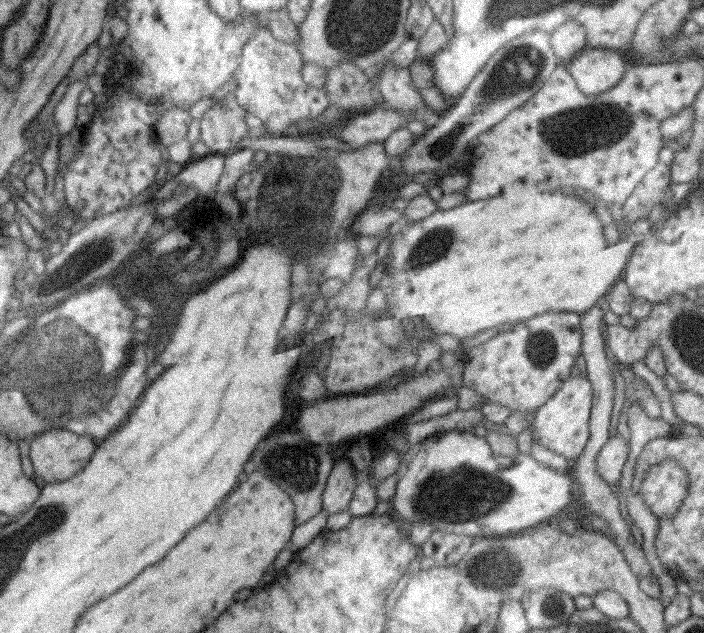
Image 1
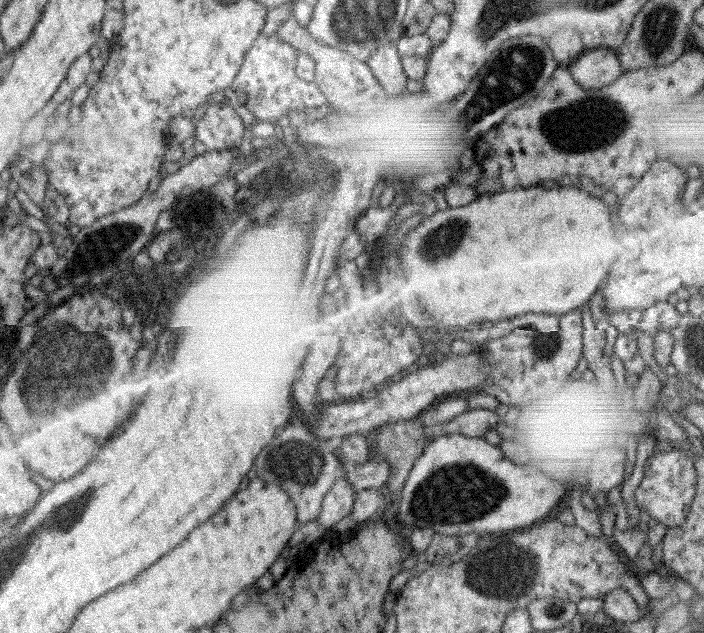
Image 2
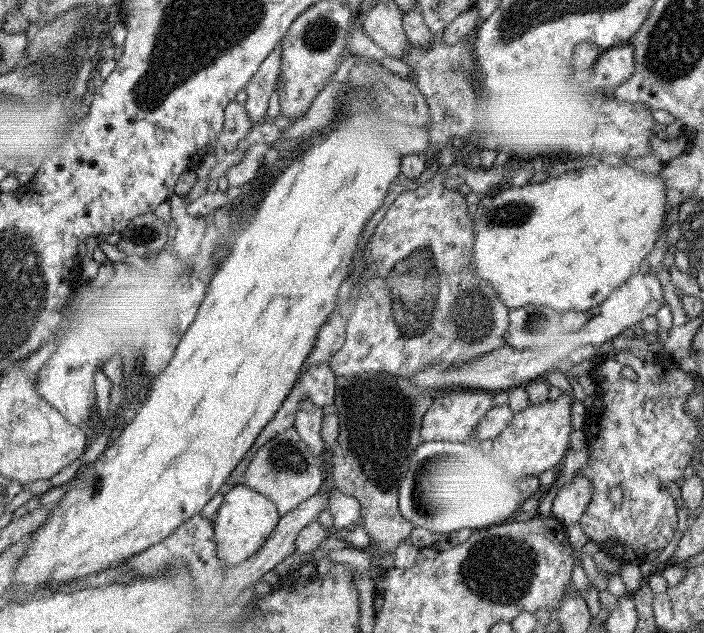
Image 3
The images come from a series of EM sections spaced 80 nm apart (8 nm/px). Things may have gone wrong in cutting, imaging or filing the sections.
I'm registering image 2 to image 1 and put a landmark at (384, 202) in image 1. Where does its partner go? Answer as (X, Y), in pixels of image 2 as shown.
(382, 200)

